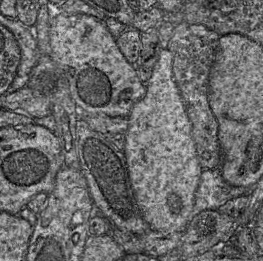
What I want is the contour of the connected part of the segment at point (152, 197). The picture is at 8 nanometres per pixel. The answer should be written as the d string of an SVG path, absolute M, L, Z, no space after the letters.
M164 48L152 67L146 94L128 115L128 130L123 155L135 201L151 230L184 232L194 205L203 168L197 157L192 125L174 80L173 54Z

